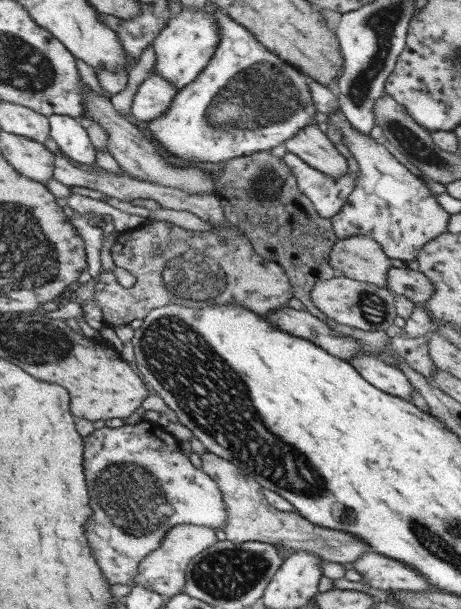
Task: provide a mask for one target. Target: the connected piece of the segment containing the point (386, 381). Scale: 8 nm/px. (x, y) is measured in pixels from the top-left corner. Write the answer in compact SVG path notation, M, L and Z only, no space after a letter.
M363 354L353 356L347 362L352 364L361 377L373 387L380 388L386 394L410 401L409 393L414 389L397 367L386 364L375 356Z

